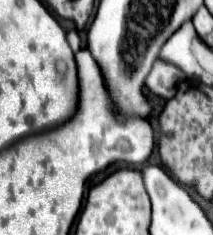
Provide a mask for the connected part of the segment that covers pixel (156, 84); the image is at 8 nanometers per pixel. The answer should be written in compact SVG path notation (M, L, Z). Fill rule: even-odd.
M156 60L146 78L146 88L164 100L170 100L176 94L176 84L180 80L182 80L182 70L162 60Z

